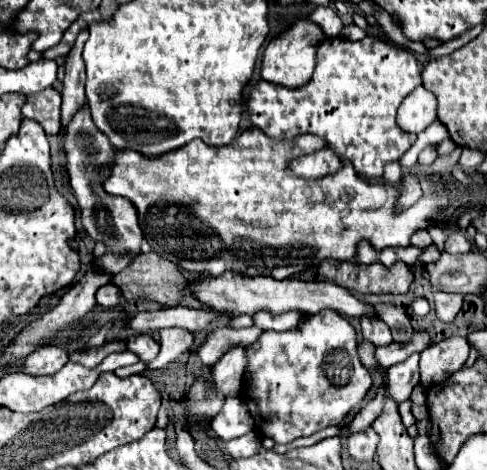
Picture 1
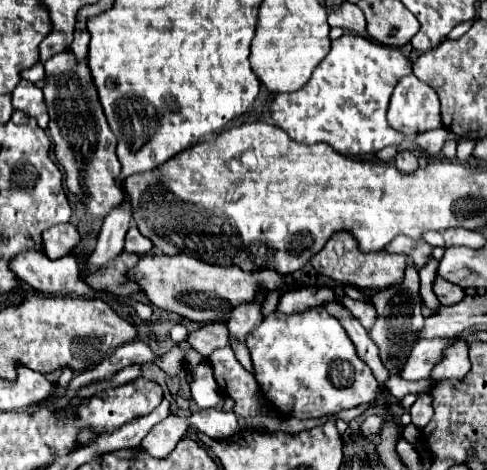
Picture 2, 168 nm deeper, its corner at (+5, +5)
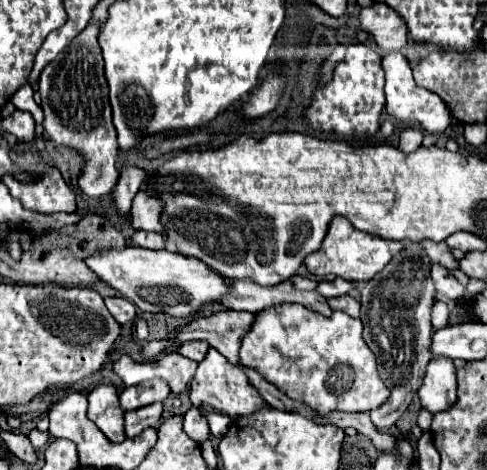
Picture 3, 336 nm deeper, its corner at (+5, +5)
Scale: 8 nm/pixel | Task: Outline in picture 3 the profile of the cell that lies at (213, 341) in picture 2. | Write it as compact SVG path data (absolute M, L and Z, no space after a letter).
M189 341L189 343L181 345L177 351L179 351L181 355L185 355L187 359L193 359L193 361L199 363L201 359L205 359L207 349L209 349L209 345L207 345L205 341Z

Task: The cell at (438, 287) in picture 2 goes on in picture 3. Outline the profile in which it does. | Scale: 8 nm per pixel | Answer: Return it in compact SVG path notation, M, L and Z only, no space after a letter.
M433 267L431 269L431 277L435 281L437 293L443 295L449 301L459 301L465 297L465 287L453 277L453 273L445 267Z

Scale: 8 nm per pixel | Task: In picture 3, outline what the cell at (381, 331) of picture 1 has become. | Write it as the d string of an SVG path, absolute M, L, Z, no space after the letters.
M343 295L343 297L333 297L333 299L327 299L329 307L335 311L345 311L347 315L353 315L353 317L359 317L359 303L351 297L351 295Z

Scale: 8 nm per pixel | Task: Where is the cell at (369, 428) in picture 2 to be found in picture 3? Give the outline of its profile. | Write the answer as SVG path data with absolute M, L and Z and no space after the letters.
M405 241L405 247L395 255L383 271L379 271L371 281L363 283L361 295L361 321L363 339L377 357L377 369L391 387L391 397L385 405L371 413L371 421L377 429L393 427L395 421L407 411L413 391L417 391L425 377L425 367L429 359L429 339L431 339L431 309L437 295L431 279L431 263L419 243Z

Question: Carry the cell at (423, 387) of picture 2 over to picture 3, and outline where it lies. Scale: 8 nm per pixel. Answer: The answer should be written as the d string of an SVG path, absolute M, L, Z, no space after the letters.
M303 305L273 307L271 311L257 313L253 329L245 335L241 343L239 363L243 367L255 369L279 391L283 391L291 399L301 399L319 415L327 415L329 411L347 411L347 413L373 411L389 399L389 387L379 379L375 367L375 355L365 345L361 331L363 331L361 321L349 317L343 311L333 311L331 317L323 317L315 311L309 311Z

